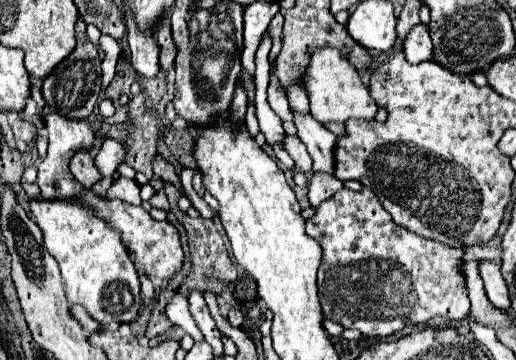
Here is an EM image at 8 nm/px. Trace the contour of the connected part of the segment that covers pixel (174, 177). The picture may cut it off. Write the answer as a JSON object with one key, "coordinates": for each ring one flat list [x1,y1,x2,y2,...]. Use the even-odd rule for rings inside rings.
{"coordinates":[[162,156,154,158,154,176,160,178,160,180,164,180,164,182,170,182,176,190,180,190,186,196,186,192,182,188,182,182,180,182,180,176,176,174,174,166,170,162,166,162]]}

